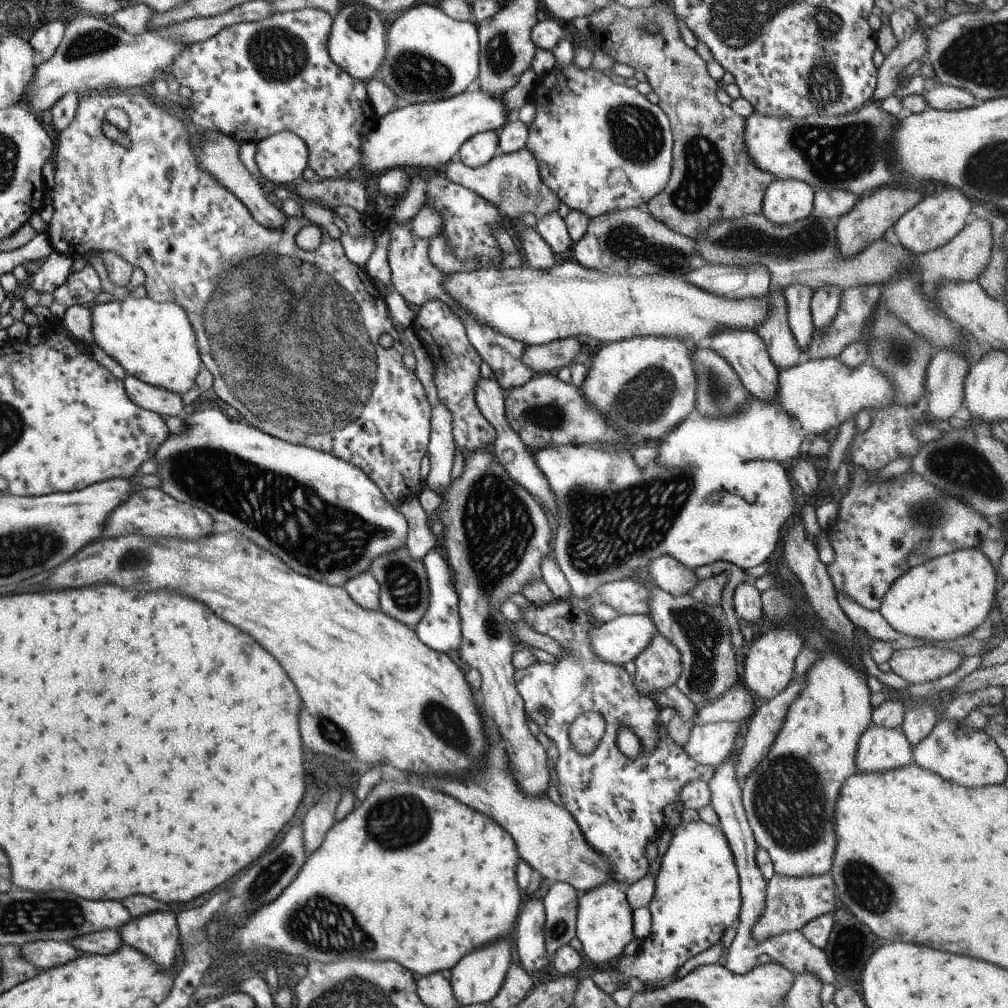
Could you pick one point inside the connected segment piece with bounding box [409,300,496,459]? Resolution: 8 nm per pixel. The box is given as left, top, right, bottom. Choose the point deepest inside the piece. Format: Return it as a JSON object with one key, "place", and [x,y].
{"place":[455,362]}

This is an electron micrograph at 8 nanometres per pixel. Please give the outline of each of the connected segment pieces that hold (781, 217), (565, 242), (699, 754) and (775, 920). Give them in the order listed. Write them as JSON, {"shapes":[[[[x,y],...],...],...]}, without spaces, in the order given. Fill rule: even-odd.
{"shapes":[[[[774,179],[765,189],[761,214],[775,225],[790,225],[812,214],[812,187],[795,179]]],[[[557,212],[549,213],[539,218],[536,224],[534,229],[553,251],[554,256],[563,259],[573,243],[567,234],[564,219]]],[[[729,721],[694,724],[683,750],[695,762],[715,769],[731,756],[744,725]]],[[[773,873],[773,876],[766,880],[765,886],[764,907],[750,928],[750,938],[755,943],[763,943],[764,940],[784,932],[799,931],[810,920],[834,910],[835,887],[829,873],[805,878]]]]}

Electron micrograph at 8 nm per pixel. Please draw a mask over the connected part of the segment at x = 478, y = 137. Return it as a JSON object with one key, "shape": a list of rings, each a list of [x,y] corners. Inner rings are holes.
{"shape":[[[494,130],[477,131],[477,134],[461,143],[455,159],[472,169],[483,166],[495,156],[497,145],[498,135]]]}

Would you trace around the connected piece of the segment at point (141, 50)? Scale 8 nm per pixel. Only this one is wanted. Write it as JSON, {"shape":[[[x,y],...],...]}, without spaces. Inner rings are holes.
{"shape":[[[77,14],[71,21],[64,25],[64,33],[55,52],[45,61],[37,62],[34,72],[24,93],[20,98],[26,103],[29,111],[37,113],[50,108],[67,93],[75,93],[79,98],[83,92],[94,90],[109,90],[109,88],[131,88],[131,86],[143,86],[152,82],[157,76],[169,71],[174,56],[187,45],[172,41],[151,31],[145,31],[138,35],[129,34],[118,26],[107,24],[104,18],[89,14]]]}

